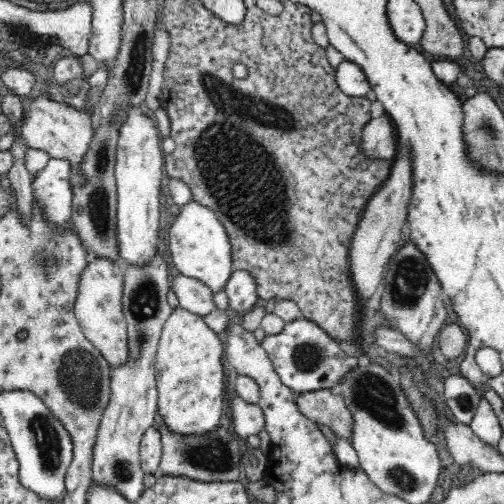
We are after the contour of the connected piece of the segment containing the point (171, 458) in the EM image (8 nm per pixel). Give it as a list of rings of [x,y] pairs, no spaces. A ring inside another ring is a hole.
[[[157,406],[152,422],[160,433],[161,460],[157,473],[159,476],[192,479],[201,483],[219,483],[240,478],[245,446],[238,432],[232,432],[226,424],[218,422],[208,432],[176,432],[167,425]]]

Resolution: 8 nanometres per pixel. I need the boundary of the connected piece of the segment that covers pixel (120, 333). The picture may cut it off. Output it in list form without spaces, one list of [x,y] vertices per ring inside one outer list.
[[[94,259],[82,272],[75,300],[75,314],[87,339],[115,369],[126,367],[131,359],[127,321],[123,314],[122,272],[106,259]]]

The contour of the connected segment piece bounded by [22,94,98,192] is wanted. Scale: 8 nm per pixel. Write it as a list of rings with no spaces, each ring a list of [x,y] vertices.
[[[43,94],[31,103],[26,102],[24,116],[22,137],[27,141],[27,144],[32,148],[46,152],[50,159],[64,160],[70,164],[68,183],[71,190],[76,192],[80,188],[86,188],[88,184],[92,184],[83,164],[86,162],[87,154],[90,152],[96,136],[98,136],[95,113],[85,112],[66,103],[52,101],[46,94]]]

